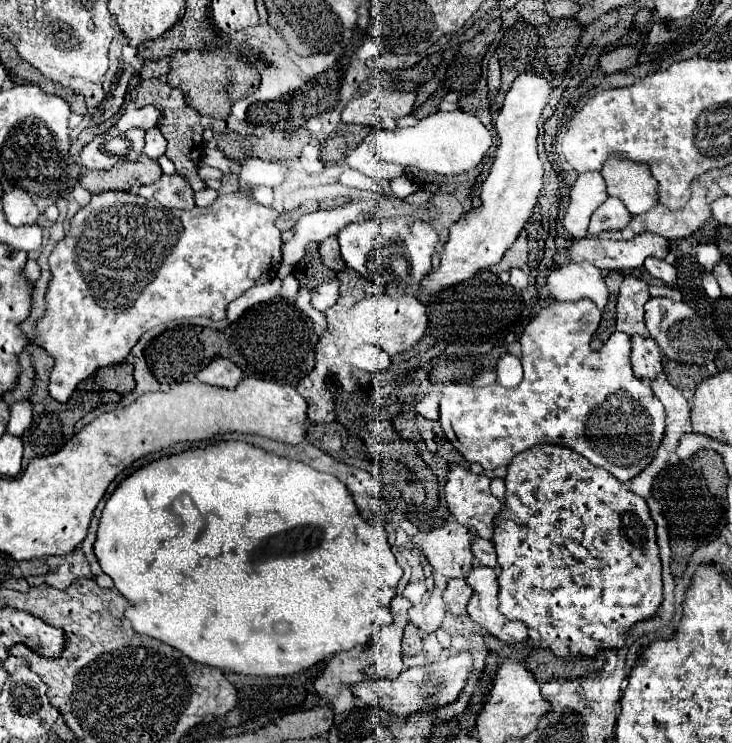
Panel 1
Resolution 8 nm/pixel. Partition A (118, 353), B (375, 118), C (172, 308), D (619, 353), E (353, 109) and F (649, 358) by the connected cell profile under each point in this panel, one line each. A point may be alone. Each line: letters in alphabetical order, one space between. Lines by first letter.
A C
B E
D
F

